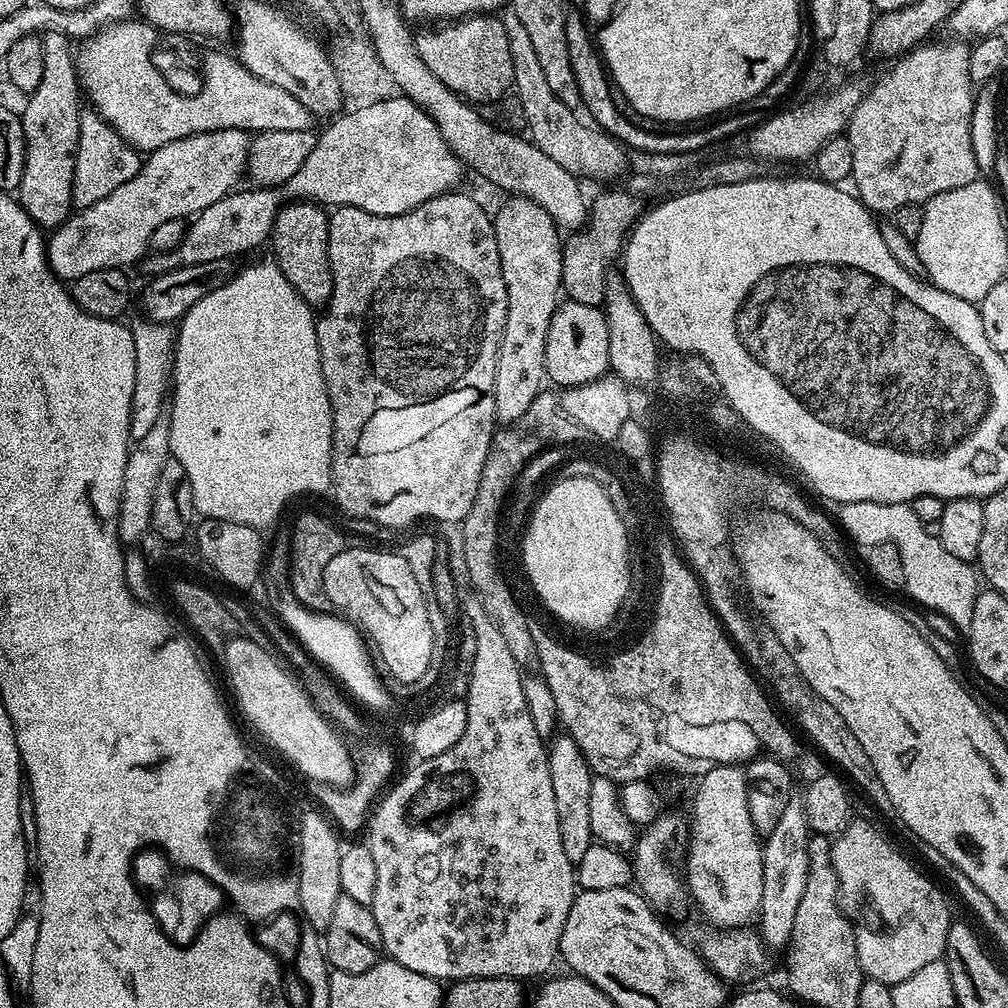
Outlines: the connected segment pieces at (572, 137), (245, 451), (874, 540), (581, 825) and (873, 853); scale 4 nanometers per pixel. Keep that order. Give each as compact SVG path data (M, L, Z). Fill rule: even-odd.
M508 10L503 13L502 19L506 26L506 39L510 46L510 63L514 65L512 88L514 94L516 92L518 96L524 118L528 122L532 142L544 154L549 155L554 162L558 162L563 169L577 178L612 180L624 171L627 173L629 153L625 151L620 142L595 125L578 120L577 111L566 106L547 84L530 34L522 27L518 14Z
M271 259L261 264L252 264L235 273L232 279L218 286L206 298L195 301L192 309L179 321L178 331L174 336L174 359L170 369L170 446L171 459L182 462L186 478L190 478L192 507L201 517L210 520L238 522L264 530L280 516L280 511L288 504L291 496L300 496L303 492L327 493L332 486L332 411L326 382L322 378L320 351L316 337L317 317L313 305L305 302L301 296L286 282L286 274Z
M850 502L839 505L838 524L846 533L847 539L860 544L861 549L869 548L882 542L890 542L898 546L898 554L902 554L902 562L906 570L906 592L909 592L917 605L925 604L929 613L937 612L945 616L952 624L957 624L960 630L970 626L970 618L974 618L974 602L978 585L978 572L969 561L954 558L942 546L939 535L930 530L914 514L911 504L887 504L886 502Z
M560 734L547 745L550 782L554 785L554 802L558 805L558 834L562 834L562 850L573 866L593 844L590 830L590 782L593 773L584 760L574 737Z
M860 818L853 819L846 830L832 840L832 865L840 883L840 909L852 921L853 929L859 930L856 957L867 979L891 985L906 982L910 974L945 955L950 917L943 894L874 825Z

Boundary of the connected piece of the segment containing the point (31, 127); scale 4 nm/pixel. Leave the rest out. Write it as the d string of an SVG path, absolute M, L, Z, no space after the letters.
M61 31L41 33L42 77L38 86L29 93L26 110L21 115L24 138L24 168L20 185L16 189L20 204L33 221L41 227L55 228L64 223L72 212L73 166L76 161L78 122L82 111L82 90L76 72L75 51L71 37Z

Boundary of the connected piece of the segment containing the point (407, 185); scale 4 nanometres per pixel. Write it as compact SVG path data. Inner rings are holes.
M404 96L380 101L353 113L341 111L329 124L332 125L324 133L316 136L314 150L310 150L306 162L302 162L302 170L298 170L294 178L276 185L275 188L252 186L249 187L249 192L233 190L227 196L218 198L214 206L206 206L206 210L187 221L182 242L178 242L173 252L152 254L143 261L148 274L171 272L181 266L194 266L202 262L232 260L243 252L254 251L263 240L265 243L271 237L272 221L287 202L315 202L321 206L332 204L331 206L366 210L366 214L397 216L422 206L422 202L430 198L453 191L459 185L456 183L466 173L465 165L453 154L450 146L446 146L430 114L426 114L413 100L407 100Z

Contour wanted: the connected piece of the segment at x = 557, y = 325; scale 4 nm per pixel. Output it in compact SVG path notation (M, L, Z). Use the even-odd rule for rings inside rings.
M565 299L550 318L550 330L546 334L544 371L547 379L561 389L594 382L609 371L609 350L608 320L603 311L594 306L582 306L582 302Z

